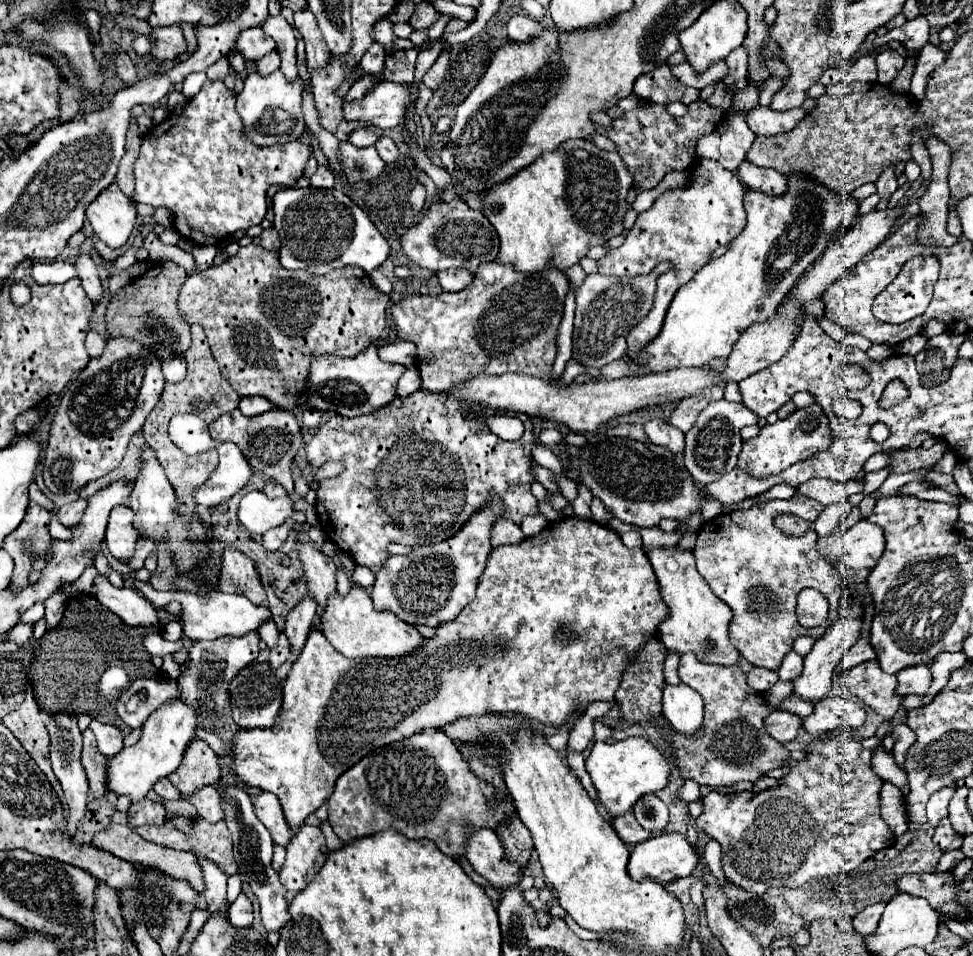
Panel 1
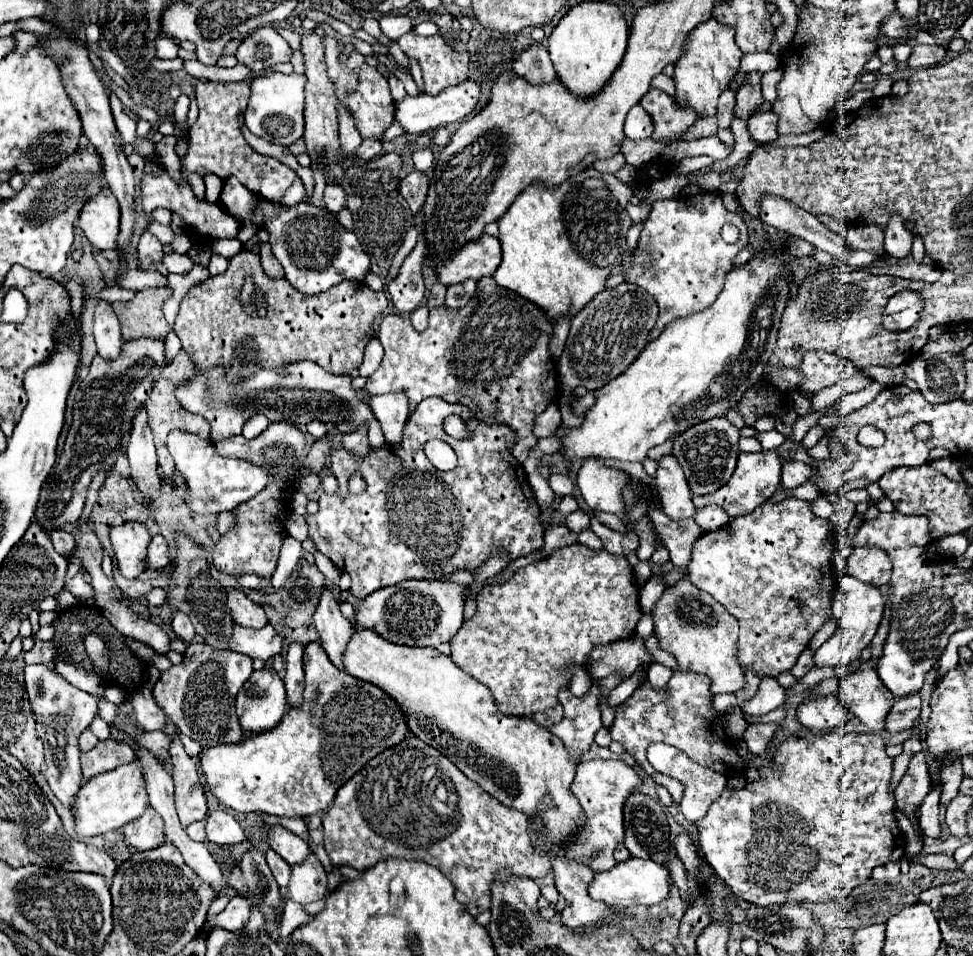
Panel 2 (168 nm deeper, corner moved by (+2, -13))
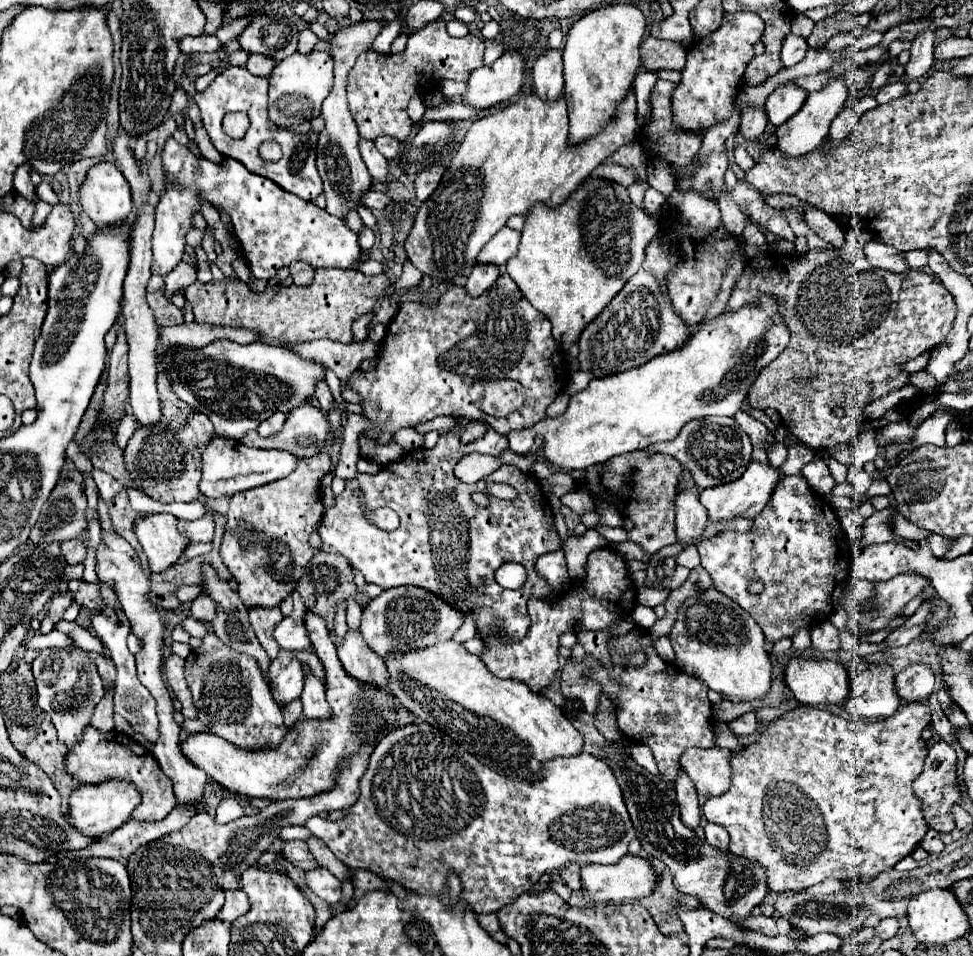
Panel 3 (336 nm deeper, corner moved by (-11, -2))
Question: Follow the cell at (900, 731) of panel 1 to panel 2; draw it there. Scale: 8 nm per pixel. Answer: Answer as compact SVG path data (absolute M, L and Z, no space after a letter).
M915 753L909 761L907 773L903 775L901 783L895 789L897 809L903 811L905 815L915 815L915 809L929 791L929 785L931 785L931 777L925 763L925 755Z

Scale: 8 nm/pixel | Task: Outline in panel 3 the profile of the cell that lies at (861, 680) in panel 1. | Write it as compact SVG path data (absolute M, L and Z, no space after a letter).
M852 660L848 666L850 694L844 702L844 709L854 719L888 718L900 706L898 694L894 694L894 672L888 664L870 664L866 660Z

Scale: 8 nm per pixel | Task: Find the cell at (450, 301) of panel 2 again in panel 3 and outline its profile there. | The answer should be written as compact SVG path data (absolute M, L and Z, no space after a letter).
M476 264L472 274L468 276L468 284L466 284L466 292L470 296L480 296L482 292L486 292L500 276L500 268L498 266L490 266L490 264Z

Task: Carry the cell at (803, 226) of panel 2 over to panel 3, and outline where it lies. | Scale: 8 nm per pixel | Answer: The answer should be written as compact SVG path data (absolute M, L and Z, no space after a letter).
M872 240L866 244L866 258L872 266L884 268L894 274L904 274L910 270L910 266L904 260L904 254L900 250L894 250L894 246L882 244L878 240Z

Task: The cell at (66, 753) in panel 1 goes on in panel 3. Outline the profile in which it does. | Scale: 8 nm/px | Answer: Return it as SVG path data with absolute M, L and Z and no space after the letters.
M78 646L72 652L66 652L62 648L44 648L32 662L32 674L36 682L38 706L50 714L58 730L58 740L64 742L66 748L74 746L78 738L82 738L82 730L90 724L94 706L102 700L104 694L96 664L90 660L88 652Z

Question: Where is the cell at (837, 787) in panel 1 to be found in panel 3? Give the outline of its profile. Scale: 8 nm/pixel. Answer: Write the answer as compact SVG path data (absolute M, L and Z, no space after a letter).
M904 702L898 712L890 718L878 720L878 722L866 722L866 720L846 720L842 716L836 716L828 710L822 710L818 706L798 706L778 718L776 722L770 722L766 730L760 734L758 742L752 742L744 746L740 752L732 752L730 758L730 768L732 768L732 780L730 788L722 796L706 798L702 806L702 814L708 822L720 824L728 830L730 834L730 850L738 856L754 858L760 866L766 866L768 870L768 886L772 892L800 892L808 886L814 886L826 878L836 878L836 880L854 880L862 878L864 882L876 878L880 872L888 872L894 868L896 862L900 862L904 856L912 854L916 844L922 842L922 838L928 832L928 824L922 816L922 802L914 794L912 782L922 774L924 770L924 760L928 756L928 744L922 740L924 728L930 724L930 708L920 702Z

